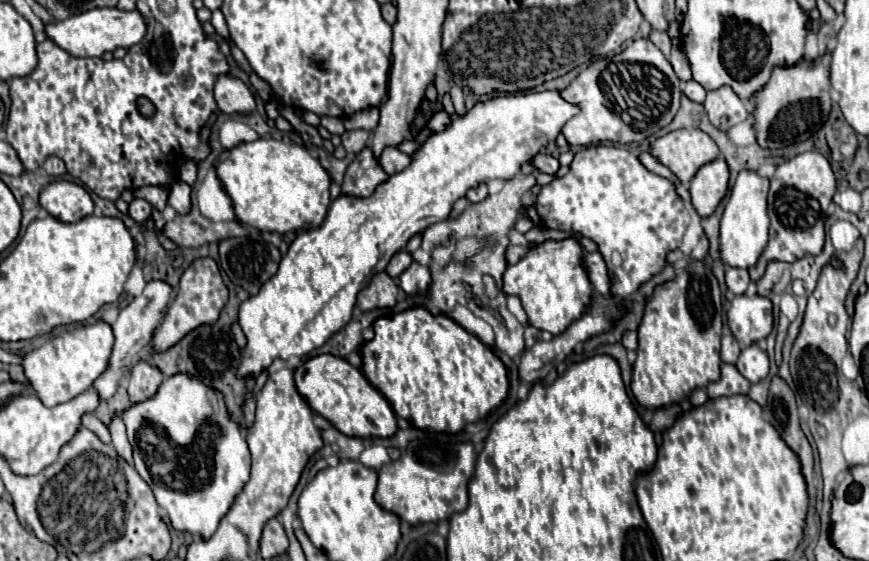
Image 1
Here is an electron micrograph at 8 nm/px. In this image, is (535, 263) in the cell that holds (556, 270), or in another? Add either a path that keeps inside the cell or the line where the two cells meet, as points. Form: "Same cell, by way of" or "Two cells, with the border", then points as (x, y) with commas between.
Same cell, by way of (541, 261)

